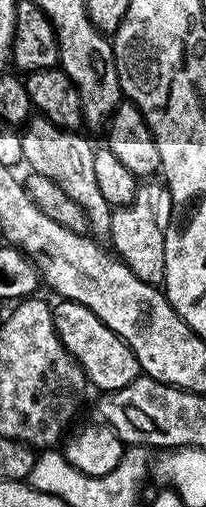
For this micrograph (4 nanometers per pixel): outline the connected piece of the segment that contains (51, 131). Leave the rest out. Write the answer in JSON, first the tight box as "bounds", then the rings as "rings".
{"bounds":[20,115,113,243],"rings":[[[36,115],[23,126],[20,138],[24,152],[23,164],[38,175],[46,175],[46,179],[54,179],[82,211],[86,211],[86,219],[91,236],[104,243],[110,238],[110,219],[112,218],[113,205],[106,203],[102,190],[98,188],[98,175],[94,171],[94,155],[96,149],[86,138],[83,132],[63,129],[50,119]]]}

